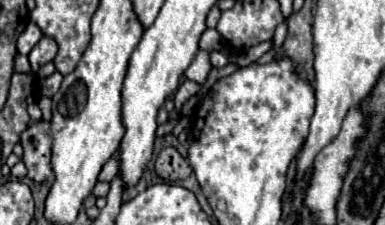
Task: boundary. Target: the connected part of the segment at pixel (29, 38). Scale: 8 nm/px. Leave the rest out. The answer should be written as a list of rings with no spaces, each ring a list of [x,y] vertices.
[[[28,23],[28,27],[24,29],[24,33],[18,39],[18,53],[20,55],[28,55],[30,49],[40,41],[40,37],[42,37],[40,27],[36,23]]]

